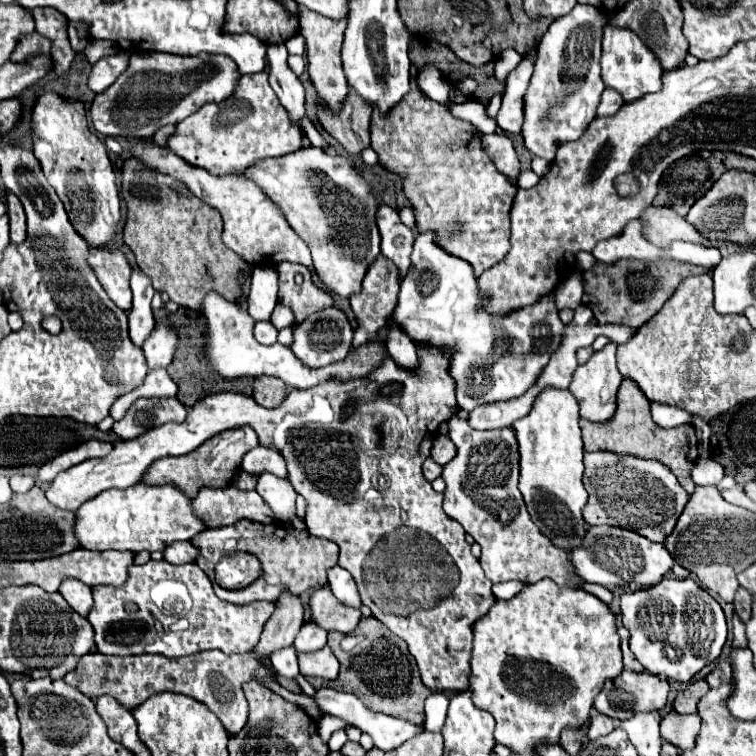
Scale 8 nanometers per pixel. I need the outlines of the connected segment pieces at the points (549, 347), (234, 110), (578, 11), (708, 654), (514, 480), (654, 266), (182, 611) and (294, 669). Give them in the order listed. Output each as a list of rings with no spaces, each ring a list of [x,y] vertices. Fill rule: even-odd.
[[[435,231],[417,233],[415,237],[411,267],[401,281],[399,305],[391,321],[407,331],[413,341],[447,345],[457,351],[451,361],[451,375],[457,381],[459,409],[467,413],[477,405],[515,399],[533,387],[551,355],[559,349],[567,327],[559,319],[553,295],[509,317],[487,315],[479,305],[477,279],[471,265],[441,249],[435,243]]]
[[[267,73],[241,75],[235,93],[221,101],[201,107],[177,125],[175,135],[167,143],[171,151],[197,167],[215,175],[243,173],[249,163],[267,157],[281,157],[301,149],[301,129],[291,121],[287,109],[271,91]]]
[[[577,3],[569,15],[555,19],[543,35],[537,47],[539,59],[525,95],[523,123],[525,147],[537,157],[553,161],[557,147],[579,139],[595,119],[595,109],[605,89],[599,67],[603,27],[605,21],[597,7]]]
[[[663,579],[661,583],[621,597],[623,625],[629,629],[629,647],[639,663],[655,675],[689,681],[707,663],[721,655],[727,623],[721,605],[693,579]]]
[[[453,415],[449,421],[449,439],[457,447],[457,455],[443,465],[443,481],[445,481],[445,501],[443,509],[445,513],[459,521],[463,529],[481,545],[481,557],[479,563],[491,583],[501,581],[521,581],[521,583],[537,583],[545,577],[553,579],[559,587],[577,589],[583,587],[583,581],[575,575],[575,567],[571,565],[571,559],[565,551],[559,551],[553,547],[553,543],[531,523],[531,517],[525,509],[523,495],[519,491],[519,443],[515,437],[515,431],[511,427],[505,429],[491,429],[491,431],[477,431],[471,429],[465,419],[459,419]]]
[[[623,259],[623,261],[617,261],[615,265],[605,265],[597,261],[593,269],[583,273],[585,277],[583,305],[591,307],[599,325],[623,323],[637,329],[645,325],[663,307],[663,303],[669,299],[671,293],[675,293],[677,285],[687,275],[699,275],[699,273],[705,273],[705,269],[689,265],[689,263],[675,263],[675,261],[645,263],[645,261],[635,261],[635,259],[627,259],[627,261]],[[647,277],[651,279],[649,287],[645,287],[645,281],[643,281]]]
[[[147,561],[145,565],[131,567],[131,575],[123,587],[93,587],[95,607],[89,613],[89,623],[95,629],[95,645],[99,653],[105,655],[141,655],[141,653],[157,653],[165,657],[185,657],[205,649],[221,649],[223,653],[243,653],[255,647],[263,625],[275,611],[275,603],[271,601],[255,601],[249,605],[235,605],[229,601],[221,601],[209,577],[199,569],[197,563],[187,565],[171,565],[167,561]],[[175,581],[185,585],[185,593],[191,597],[191,607],[187,609],[187,595],[179,595],[175,591]],[[129,603],[137,605],[137,611],[127,611]]]
[[[293,647],[287,649],[279,649],[271,655],[271,663],[277,669],[277,673],[281,677],[289,677],[295,679],[299,675],[299,663],[297,663],[297,653]]]

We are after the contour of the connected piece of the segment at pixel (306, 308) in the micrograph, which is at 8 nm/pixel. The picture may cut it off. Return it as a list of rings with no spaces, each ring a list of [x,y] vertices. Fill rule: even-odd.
[[[283,261],[275,265],[275,271],[279,275],[279,303],[291,307],[295,325],[333,305],[331,295],[313,285],[311,271],[305,265]]]

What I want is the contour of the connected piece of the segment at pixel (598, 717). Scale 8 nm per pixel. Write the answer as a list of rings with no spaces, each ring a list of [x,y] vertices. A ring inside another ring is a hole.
[[[595,713],[591,717],[591,727],[589,727],[589,739],[597,739],[597,737],[603,737],[607,735],[609,731],[615,729],[615,723],[611,717],[607,715],[601,715],[601,713]]]

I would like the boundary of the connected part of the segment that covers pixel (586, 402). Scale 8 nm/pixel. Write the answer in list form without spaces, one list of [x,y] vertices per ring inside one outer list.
[[[607,343],[601,351],[595,351],[593,357],[585,365],[579,365],[573,373],[569,391],[575,395],[575,399],[579,403],[581,417],[585,417],[589,421],[605,421],[607,417],[611,417],[615,413],[615,393],[623,379],[617,369],[617,363],[615,363],[615,347],[617,347],[615,343]]]

